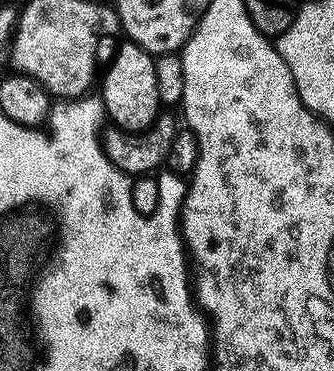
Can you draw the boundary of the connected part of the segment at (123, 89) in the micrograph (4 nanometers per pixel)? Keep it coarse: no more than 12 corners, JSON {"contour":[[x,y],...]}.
{"contour":[[125,41],[104,72],[106,116],[139,135],[163,111],[157,59]]}

